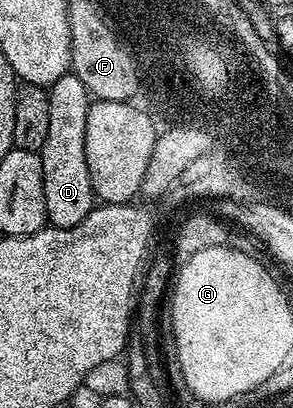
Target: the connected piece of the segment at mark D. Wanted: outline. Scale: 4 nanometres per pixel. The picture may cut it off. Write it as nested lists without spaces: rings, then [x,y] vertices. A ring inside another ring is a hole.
[[[73,74],[61,76],[55,84],[49,85],[48,91],[48,138],[44,138],[40,153],[44,170],[46,218],[53,227],[71,228],[84,222],[96,206],[84,148],[84,130],[88,126],[92,97],[84,82]]]

